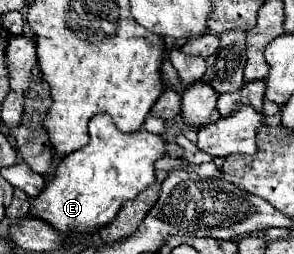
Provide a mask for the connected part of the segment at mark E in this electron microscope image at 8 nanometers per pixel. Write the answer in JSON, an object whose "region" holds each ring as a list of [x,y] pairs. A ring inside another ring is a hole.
{"region":[[[95,115],[89,121],[89,145],[65,155],[41,195],[31,199],[31,213],[59,231],[85,235],[111,223],[121,205],[155,181],[155,161],[167,155],[167,143],[161,135],[149,131],[123,133],[115,127],[111,115]]]}

